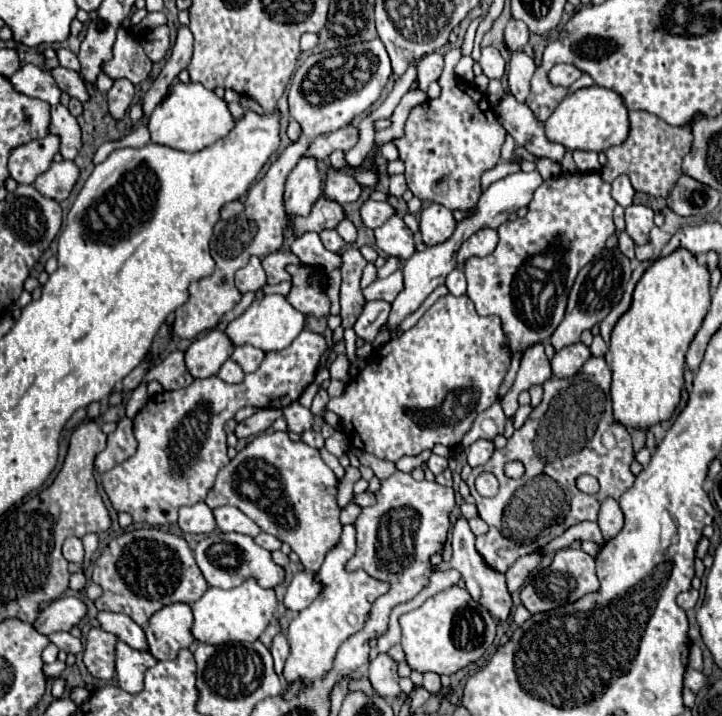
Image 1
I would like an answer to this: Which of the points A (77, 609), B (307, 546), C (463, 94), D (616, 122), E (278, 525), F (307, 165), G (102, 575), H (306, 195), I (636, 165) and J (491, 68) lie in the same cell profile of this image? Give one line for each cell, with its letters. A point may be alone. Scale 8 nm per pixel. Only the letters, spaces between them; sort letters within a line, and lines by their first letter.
A
B E
C
D
F H
G
I
J

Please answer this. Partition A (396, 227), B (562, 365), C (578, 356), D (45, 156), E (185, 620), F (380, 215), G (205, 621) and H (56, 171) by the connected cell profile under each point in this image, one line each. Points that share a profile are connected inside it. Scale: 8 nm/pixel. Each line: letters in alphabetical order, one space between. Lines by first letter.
A
B C
D
E
F
G
H

